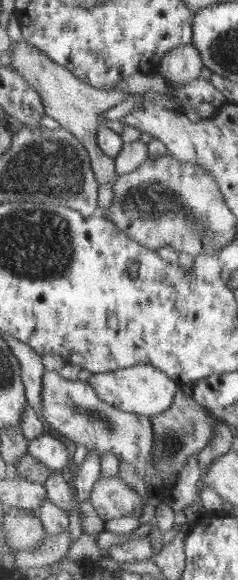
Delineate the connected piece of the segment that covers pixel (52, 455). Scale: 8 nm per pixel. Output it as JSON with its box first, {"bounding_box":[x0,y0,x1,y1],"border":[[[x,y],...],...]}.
{"bounding_box":[28,433,71,471],"border":[[[44,433],[38,439],[29,441],[28,453],[50,466],[50,469],[60,471],[71,464],[68,443],[56,433]]]}

